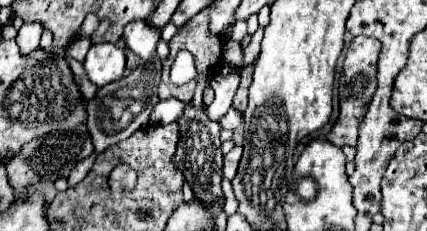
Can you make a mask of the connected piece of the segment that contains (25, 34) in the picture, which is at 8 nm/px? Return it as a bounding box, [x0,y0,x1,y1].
[17,25,43,53]

